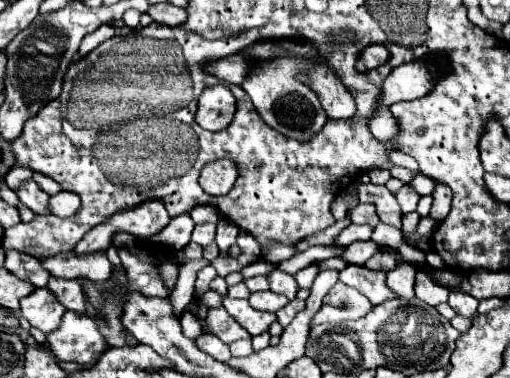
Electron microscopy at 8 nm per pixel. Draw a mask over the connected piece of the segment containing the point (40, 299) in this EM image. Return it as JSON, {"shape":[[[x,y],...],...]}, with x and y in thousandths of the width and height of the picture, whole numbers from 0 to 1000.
{"shape":[[[92,759],[69,765],[49,796],[41,796],[41,833],[61,854],[61,865],[80,870],[84,881],[100,881],[116,870],[120,839],[131,817],[112,796]]]}

